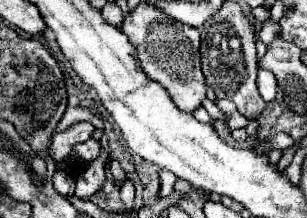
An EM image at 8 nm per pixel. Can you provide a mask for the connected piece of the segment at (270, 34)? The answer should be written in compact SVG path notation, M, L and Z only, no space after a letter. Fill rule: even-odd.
M268 22L268 24L264 24L264 28L256 34L256 40L260 40L260 42L264 42L266 46L280 34L280 28L278 28L280 24L276 22L276 24L272 24L272 22Z

